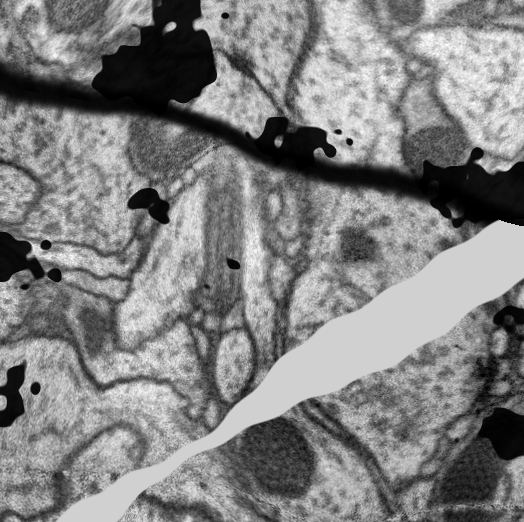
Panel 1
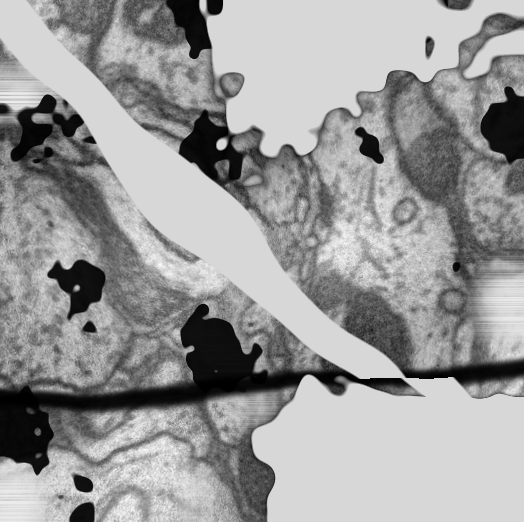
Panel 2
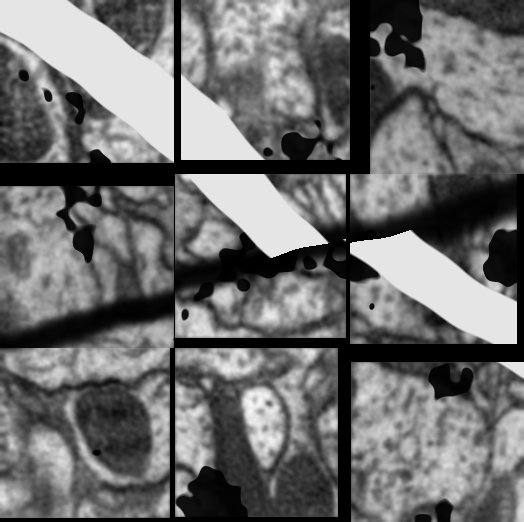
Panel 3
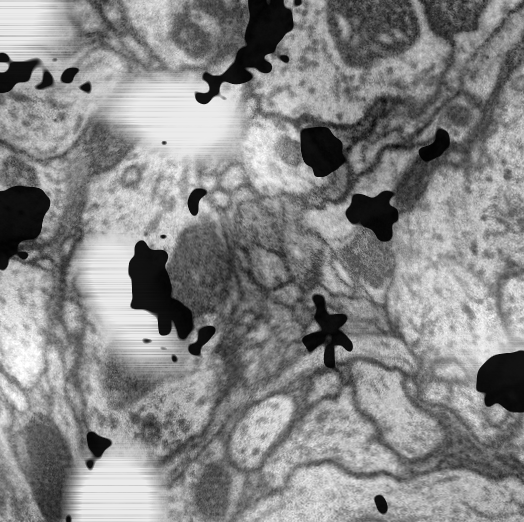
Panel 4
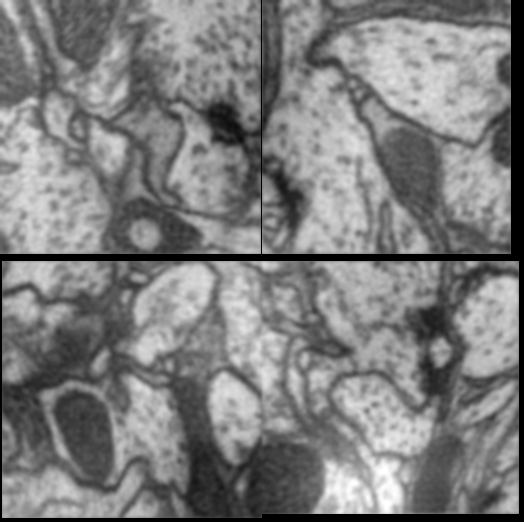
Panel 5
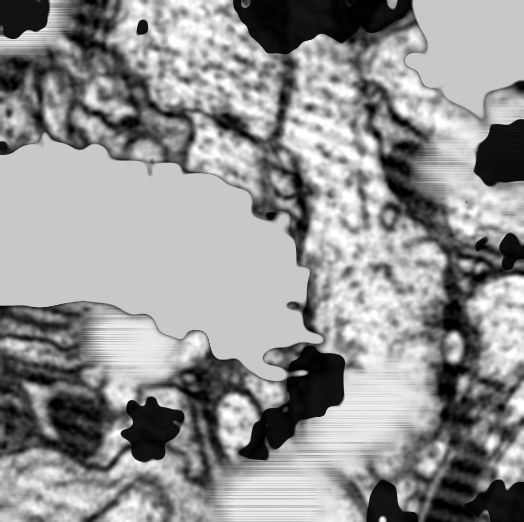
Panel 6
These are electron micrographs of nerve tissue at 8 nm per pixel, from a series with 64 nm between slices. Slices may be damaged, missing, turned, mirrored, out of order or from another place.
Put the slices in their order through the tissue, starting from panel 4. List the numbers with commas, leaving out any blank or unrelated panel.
4, 2, 1, 6, 5, 3

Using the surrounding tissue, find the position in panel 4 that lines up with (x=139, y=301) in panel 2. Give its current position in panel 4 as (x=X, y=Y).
(x=375, y=266)

